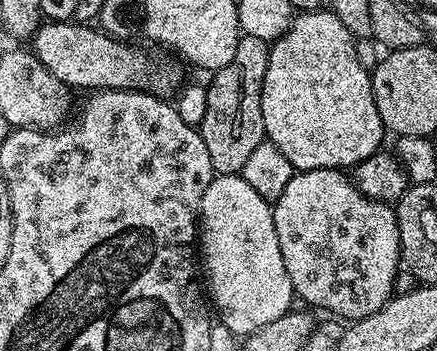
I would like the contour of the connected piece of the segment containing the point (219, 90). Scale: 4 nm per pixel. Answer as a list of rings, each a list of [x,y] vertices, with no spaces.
[[[244,34],[238,40],[234,60],[211,75],[212,83],[204,98],[204,115],[198,121],[198,129],[217,175],[240,174],[250,152],[266,141],[262,120],[262,84],[269,49],[269,43],[258,40],[258,36]]]

